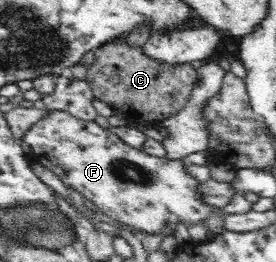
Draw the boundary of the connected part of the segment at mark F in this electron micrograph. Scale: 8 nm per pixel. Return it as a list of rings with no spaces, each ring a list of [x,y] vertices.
[[[51,111],[48,117],[40,119],[23,135],[24,147],[28,147],[28,159],[32,163],[40,163],[40,167],[48,168],[61,179],[67,188],[74,189],[102,211],[102,214],[114,219],[124,227],[132,227],[136,231],[160,235],[170,229],[170,225],[184,223],[186,229],[202,223],[208,231],[207,240],[218,238],[227,231],[225,219],[228,213],[222,208],[209,205],[205,195],[201,193],[201,183],[190,175],[190,163],[185,158],[166,158],[148,154],[128,145],[119,135],[109,129],[103,129],[92,120],[78,119],[64,111]]]

